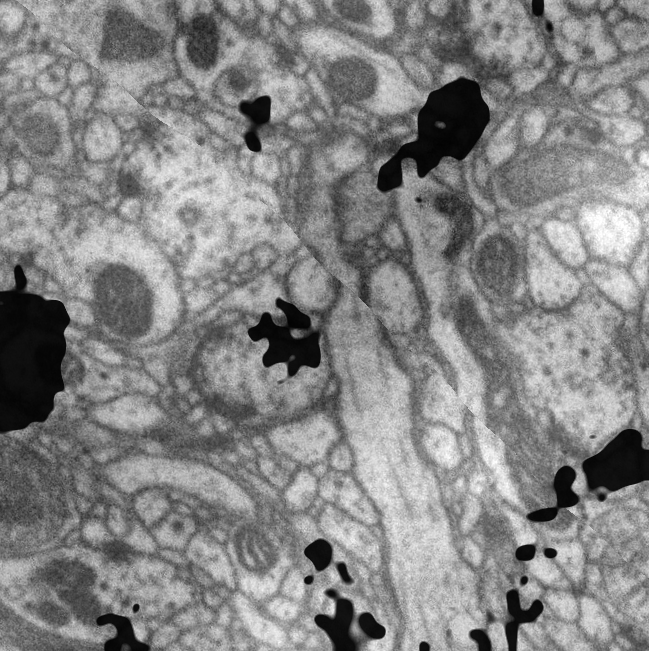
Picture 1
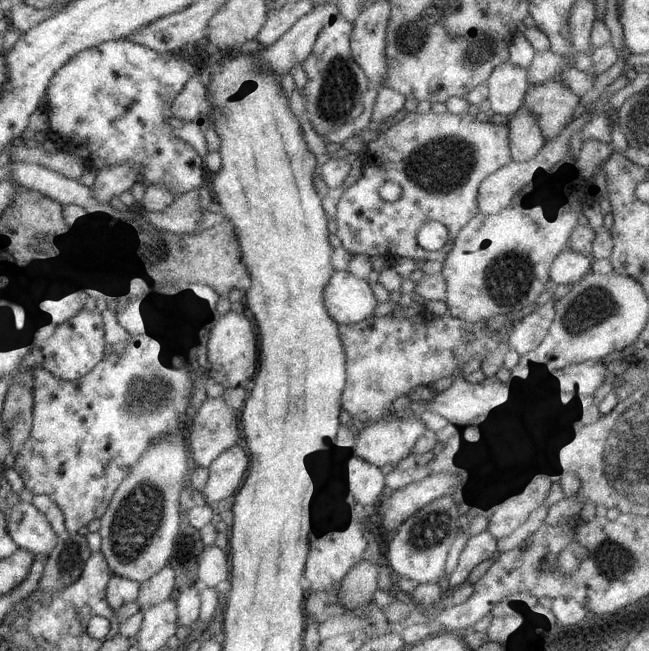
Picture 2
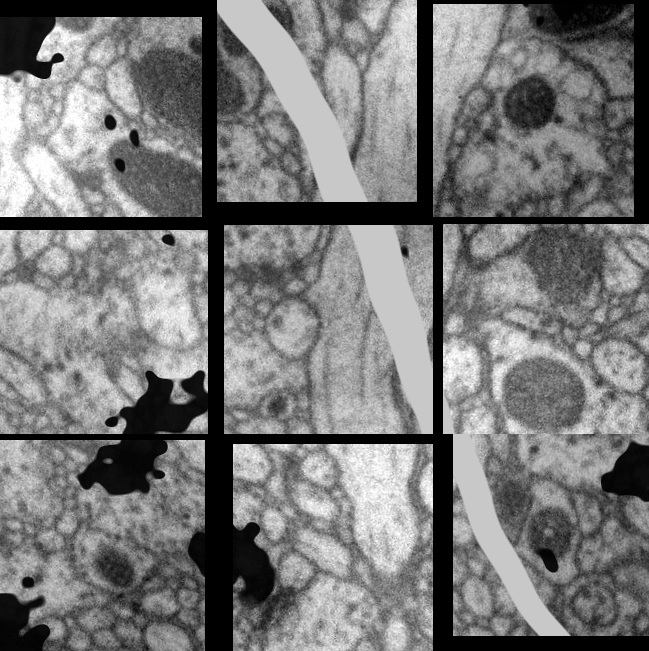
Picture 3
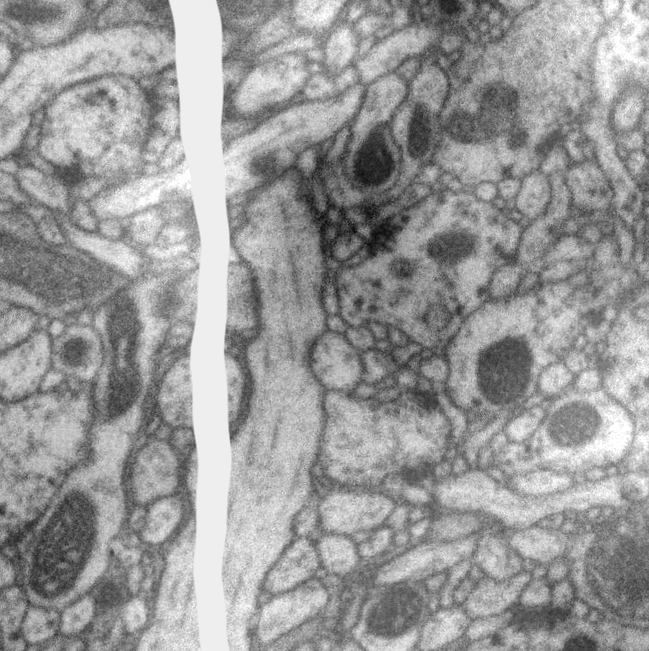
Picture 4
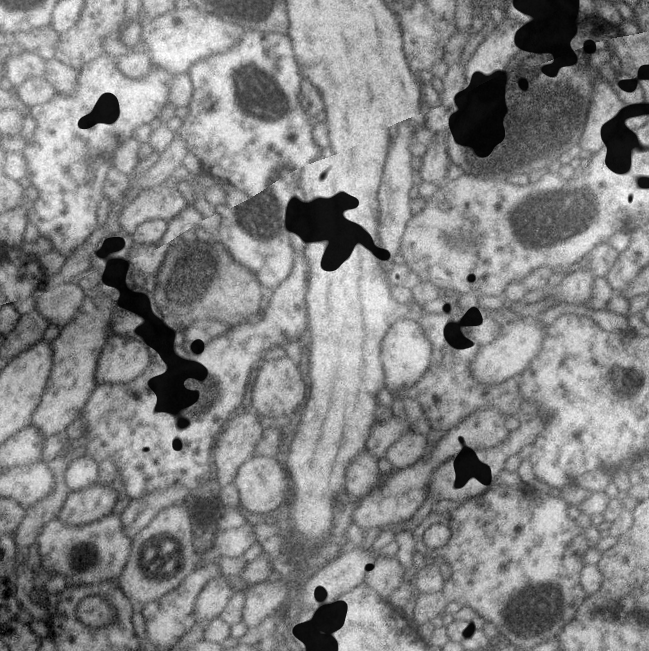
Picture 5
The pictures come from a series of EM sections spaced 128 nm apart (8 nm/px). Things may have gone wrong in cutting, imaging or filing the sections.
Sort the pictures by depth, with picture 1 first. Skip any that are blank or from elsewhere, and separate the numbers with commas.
1, 4, 2, 3, 5

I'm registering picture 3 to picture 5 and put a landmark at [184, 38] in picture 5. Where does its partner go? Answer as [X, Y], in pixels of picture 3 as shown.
[610, 64]

